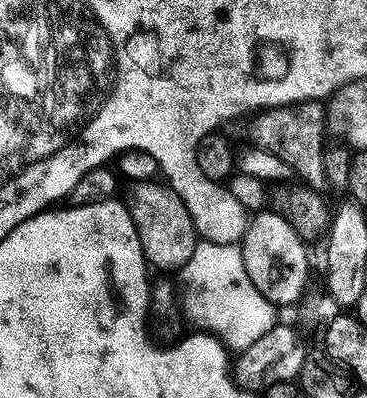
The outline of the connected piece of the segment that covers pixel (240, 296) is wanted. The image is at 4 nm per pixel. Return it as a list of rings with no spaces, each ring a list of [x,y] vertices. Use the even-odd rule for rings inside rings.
[[[198,241],[195,251],[177,272],[176,277],[178,277],[176,299],[180,304],[180,315],[182,311],[183,317],[194,326],[191,328],[219,339],[231,352],[240,353],[244,349],[248,349],[248,345],[260,341],[260,337],[271,331],[276,325],[275,304],[269,303],[264,297],[264,293],[260,293],[260,289],[256,289],[256,285],[252,285],[252,281],[244,269],[241,248],[235,244]]]

